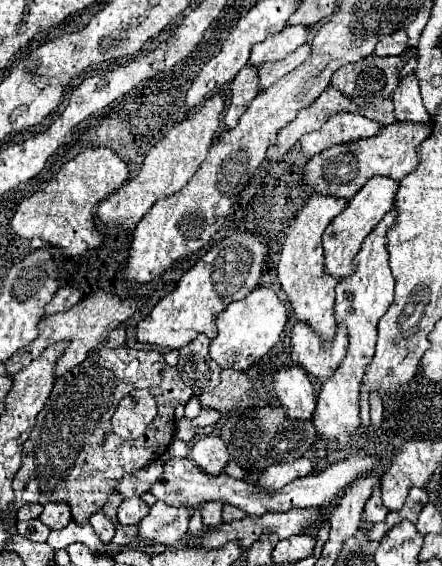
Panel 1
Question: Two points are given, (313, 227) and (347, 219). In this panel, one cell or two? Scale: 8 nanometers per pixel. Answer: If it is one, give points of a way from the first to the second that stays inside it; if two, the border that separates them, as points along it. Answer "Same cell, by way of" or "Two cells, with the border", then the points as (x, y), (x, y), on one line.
Two cells, with the border (339, 279), (327, 275), (325, 271), (322, 236), (328, 224), (346, 208), (348, 202)

